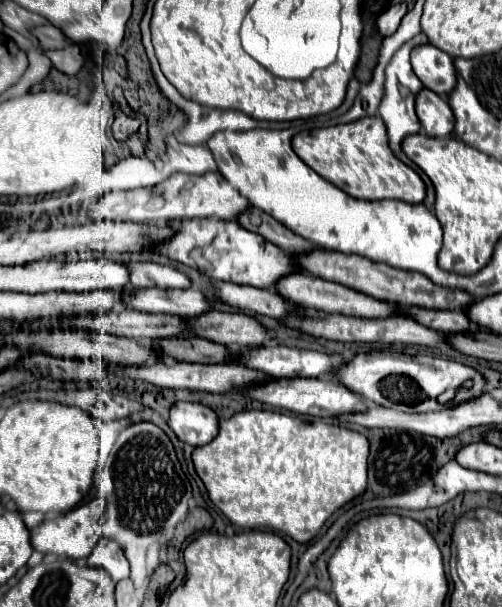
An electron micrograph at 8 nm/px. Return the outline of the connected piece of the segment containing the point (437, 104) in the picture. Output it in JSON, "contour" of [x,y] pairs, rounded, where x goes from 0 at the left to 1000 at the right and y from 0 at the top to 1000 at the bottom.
{"contour":[[[851,145],[831,158],[831,191],[851,224],[882,227],[902,217],[906,194],[894,168]]]}

